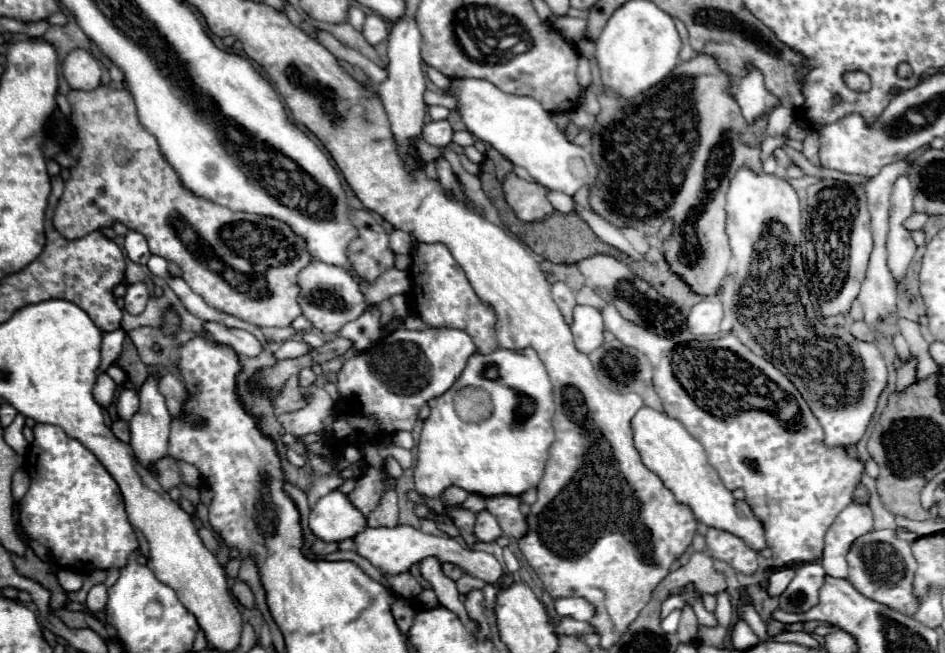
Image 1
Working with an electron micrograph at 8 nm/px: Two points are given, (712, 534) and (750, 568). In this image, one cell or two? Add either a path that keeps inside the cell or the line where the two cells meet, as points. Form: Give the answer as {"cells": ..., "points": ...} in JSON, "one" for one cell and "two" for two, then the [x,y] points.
{"cells":"one","points":[[714,544],[739,544],[745,567]]}

